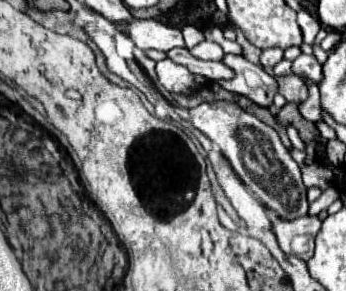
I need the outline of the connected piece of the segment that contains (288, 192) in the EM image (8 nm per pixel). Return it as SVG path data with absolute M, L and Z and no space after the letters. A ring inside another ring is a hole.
M202 102L188 110L190 122L206 134L230 162L244 186L280 218L292 220L308 214L306 186L296 160L288 154L288 148L280 142L274 128L244 112L236 102Z

